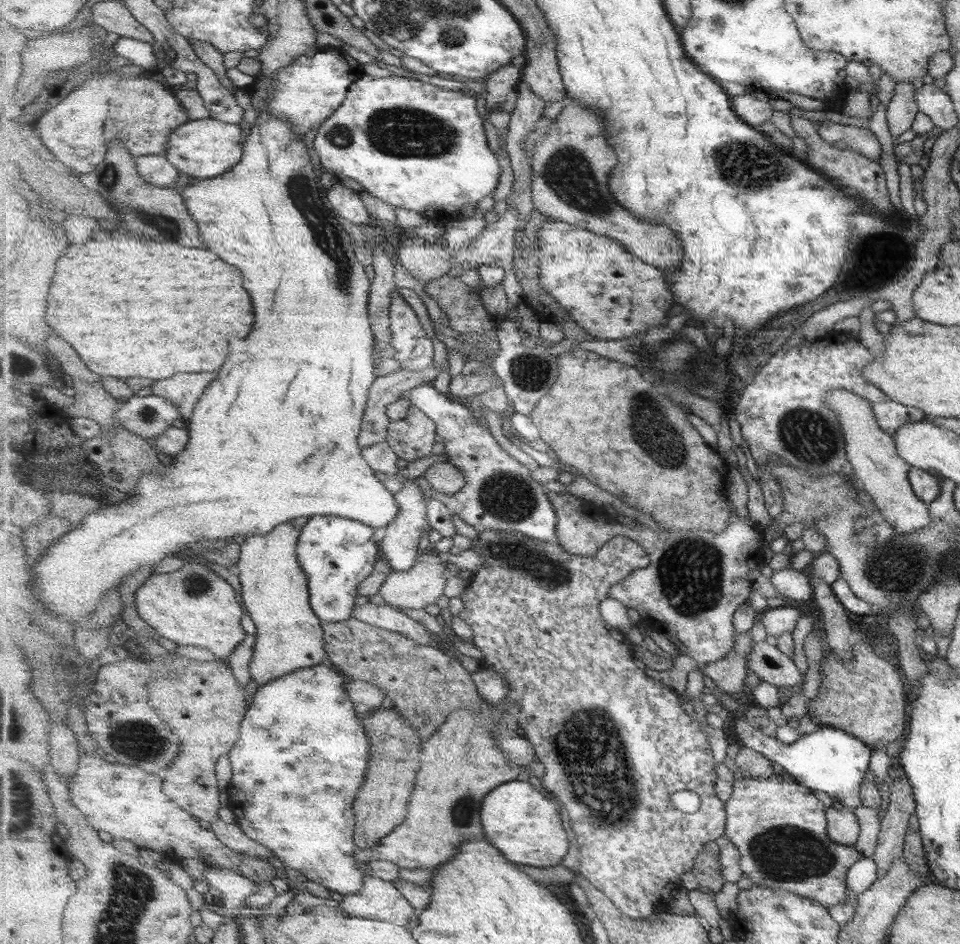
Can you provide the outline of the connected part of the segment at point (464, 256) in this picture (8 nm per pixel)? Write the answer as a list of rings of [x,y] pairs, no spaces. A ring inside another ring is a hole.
[[[507,206],[506,211],[501,217],[486,226],[485,229],[465,248],[464,252],[455,252],[455,266],[473,266],[473,268],[479,268],[483,264],[489,264],[489,266],[499,266],[506,272],[506,279],[503,281],[504,291],[507,297],[508,304],[517,305],[523,301],[524,293],[517,275],[515,275],[515,254],[516,254],[516,239],[518,234],[518,228],[522,225],[520,219],[520,212],[517,207]]]

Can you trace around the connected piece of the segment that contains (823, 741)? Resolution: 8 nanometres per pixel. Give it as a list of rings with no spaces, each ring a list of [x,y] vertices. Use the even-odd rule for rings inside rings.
[[[743,718],[734,720],[735,734],[741,747],[749,748],[763,754],[769,761],[777,763],[785,769],[788,776],[810,790],[823,792],[830,798],[836,798],[844,808],[861,805],[859,790],[867,772],[871,748],[841,730],[820,726],[809,734],[805,734],[794,744],[784,744],[779,738],[767,736],[761,730],[753,728]]]

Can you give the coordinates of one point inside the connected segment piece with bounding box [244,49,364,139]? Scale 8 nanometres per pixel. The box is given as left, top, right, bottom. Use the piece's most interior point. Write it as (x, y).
(308, 92)

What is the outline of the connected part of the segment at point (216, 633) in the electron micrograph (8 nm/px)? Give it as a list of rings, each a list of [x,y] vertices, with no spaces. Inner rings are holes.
[[[186,563],[181,570],[174,573],[154,573],[143,583],[143,586],[139,587],[134,604],[139,616],[146,620],[164,640],[172,640],[179,646],[206,648],[214,654],[216,661],[227,661],[247,637],[241,626],[243,606],[237,600],[235,588],[207,565]]]

